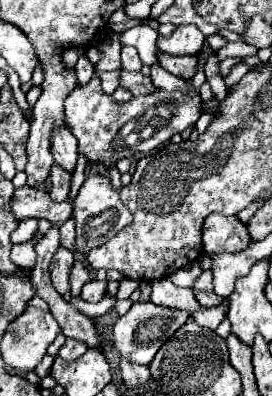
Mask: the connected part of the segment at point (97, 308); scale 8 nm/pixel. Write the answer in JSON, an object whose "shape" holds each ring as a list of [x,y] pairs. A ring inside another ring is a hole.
{"shape":[[[80,296],[72,297],[70,300],[70,303],[77,311],[89,316],[90,318],[99,317],[105,313],[109,313],[115,307],[116,302],[117,299],[111,296],[104,297],[97,304],[88,303]]]}

